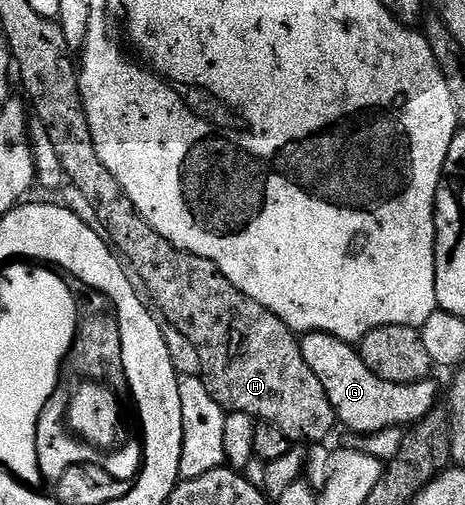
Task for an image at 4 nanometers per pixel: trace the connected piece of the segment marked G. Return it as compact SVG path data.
M307 334L300 339L300 344L303 360L307 360L307 368L319 376L323 392L327 392L327 400L331 400L331 408L337 413L338 423L353 430L354 435L374 434L396 426L408 428L423 421L438 405L437 386L433 380L411 384L379 380L379 376L363 364L360 353L334 334Z

